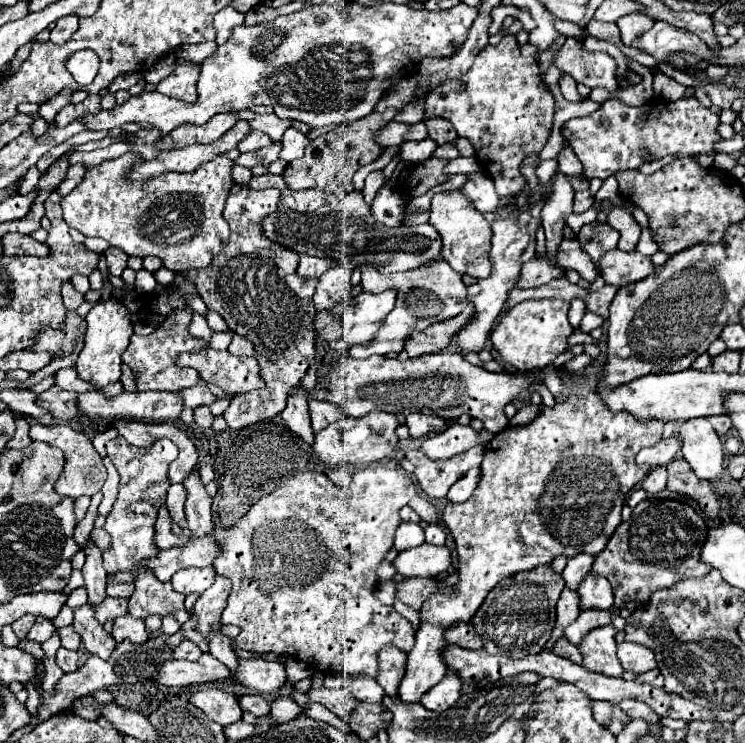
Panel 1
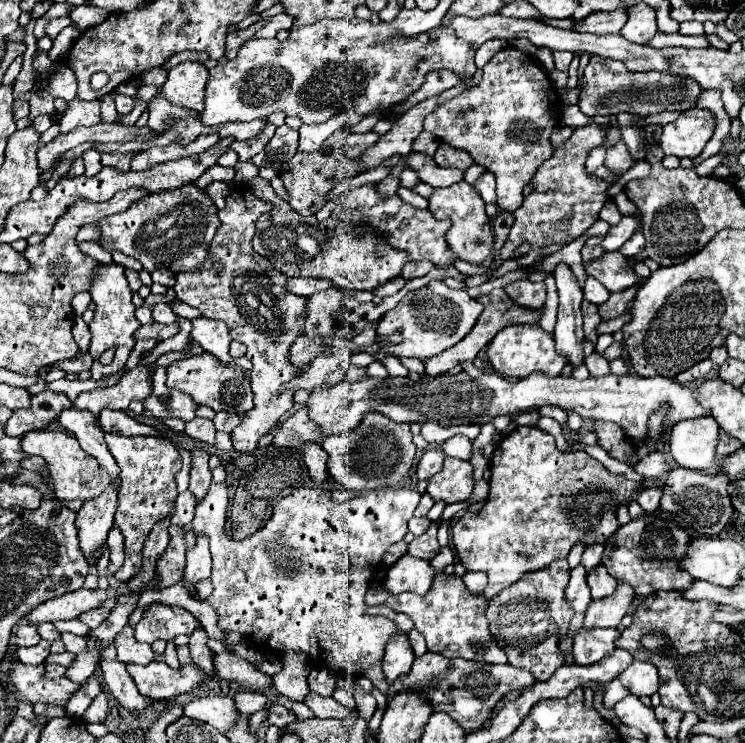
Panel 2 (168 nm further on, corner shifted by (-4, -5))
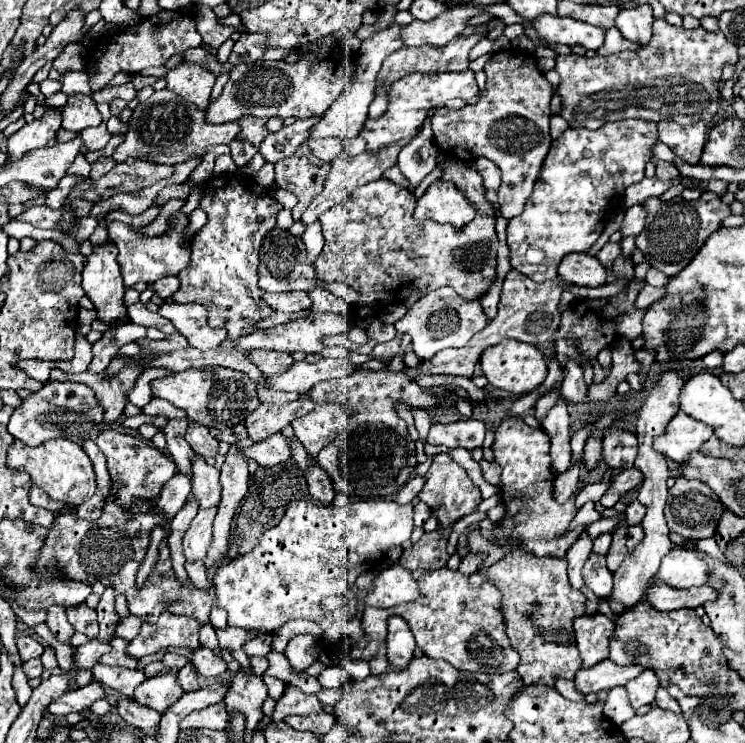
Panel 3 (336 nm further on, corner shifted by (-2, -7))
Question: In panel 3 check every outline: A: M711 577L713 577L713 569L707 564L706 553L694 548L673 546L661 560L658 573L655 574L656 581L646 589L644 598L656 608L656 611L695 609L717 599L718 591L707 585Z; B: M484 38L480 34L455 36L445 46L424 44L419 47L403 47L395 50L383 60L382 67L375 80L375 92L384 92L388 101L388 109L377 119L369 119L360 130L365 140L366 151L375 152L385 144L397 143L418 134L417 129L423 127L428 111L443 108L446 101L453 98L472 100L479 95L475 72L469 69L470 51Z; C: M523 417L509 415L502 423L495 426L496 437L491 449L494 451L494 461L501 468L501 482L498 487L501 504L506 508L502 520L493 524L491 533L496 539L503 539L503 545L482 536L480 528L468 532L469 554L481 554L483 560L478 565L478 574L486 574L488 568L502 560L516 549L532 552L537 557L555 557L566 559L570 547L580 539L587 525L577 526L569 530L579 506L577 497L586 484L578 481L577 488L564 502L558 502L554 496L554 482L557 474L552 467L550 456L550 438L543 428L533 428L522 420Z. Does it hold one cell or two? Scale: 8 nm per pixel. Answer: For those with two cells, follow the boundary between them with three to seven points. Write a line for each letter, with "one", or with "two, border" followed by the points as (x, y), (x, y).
A: two, border (655, 581), (665, 583), (671, 587), (706, 585)
B: two, border (468, 69), (463, 71), (414, 71), (408, 73), (391, 86), (389, 100)
C: one

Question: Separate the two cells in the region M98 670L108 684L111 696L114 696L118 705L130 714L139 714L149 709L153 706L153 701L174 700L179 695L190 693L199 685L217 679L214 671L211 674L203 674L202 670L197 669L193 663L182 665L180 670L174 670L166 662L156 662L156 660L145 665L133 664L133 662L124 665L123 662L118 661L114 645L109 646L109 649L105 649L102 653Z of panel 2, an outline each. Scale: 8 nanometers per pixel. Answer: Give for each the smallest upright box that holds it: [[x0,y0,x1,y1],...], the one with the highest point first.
[[99,645,153,714],[126,660,217,701]]

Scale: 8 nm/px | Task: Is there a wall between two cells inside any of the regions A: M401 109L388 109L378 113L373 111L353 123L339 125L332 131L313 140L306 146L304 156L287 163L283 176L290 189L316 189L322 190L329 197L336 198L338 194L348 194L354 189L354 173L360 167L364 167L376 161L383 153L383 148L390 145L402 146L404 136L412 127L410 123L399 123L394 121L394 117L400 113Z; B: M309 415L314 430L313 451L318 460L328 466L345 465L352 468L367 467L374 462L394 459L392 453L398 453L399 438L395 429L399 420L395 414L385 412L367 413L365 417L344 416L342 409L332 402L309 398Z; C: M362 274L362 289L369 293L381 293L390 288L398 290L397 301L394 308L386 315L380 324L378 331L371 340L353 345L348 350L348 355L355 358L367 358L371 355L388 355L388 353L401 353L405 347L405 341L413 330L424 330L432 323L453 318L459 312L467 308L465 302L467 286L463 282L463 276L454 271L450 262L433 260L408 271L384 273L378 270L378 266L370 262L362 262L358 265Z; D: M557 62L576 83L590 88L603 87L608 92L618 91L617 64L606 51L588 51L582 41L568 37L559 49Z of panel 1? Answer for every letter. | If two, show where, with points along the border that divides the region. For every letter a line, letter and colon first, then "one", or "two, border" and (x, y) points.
A: two, border (393, 120), (376, 135), (375, 139), (383, 147)
B: two, border (343, 416), (328, 424), (314, 434)
C: one
D: one

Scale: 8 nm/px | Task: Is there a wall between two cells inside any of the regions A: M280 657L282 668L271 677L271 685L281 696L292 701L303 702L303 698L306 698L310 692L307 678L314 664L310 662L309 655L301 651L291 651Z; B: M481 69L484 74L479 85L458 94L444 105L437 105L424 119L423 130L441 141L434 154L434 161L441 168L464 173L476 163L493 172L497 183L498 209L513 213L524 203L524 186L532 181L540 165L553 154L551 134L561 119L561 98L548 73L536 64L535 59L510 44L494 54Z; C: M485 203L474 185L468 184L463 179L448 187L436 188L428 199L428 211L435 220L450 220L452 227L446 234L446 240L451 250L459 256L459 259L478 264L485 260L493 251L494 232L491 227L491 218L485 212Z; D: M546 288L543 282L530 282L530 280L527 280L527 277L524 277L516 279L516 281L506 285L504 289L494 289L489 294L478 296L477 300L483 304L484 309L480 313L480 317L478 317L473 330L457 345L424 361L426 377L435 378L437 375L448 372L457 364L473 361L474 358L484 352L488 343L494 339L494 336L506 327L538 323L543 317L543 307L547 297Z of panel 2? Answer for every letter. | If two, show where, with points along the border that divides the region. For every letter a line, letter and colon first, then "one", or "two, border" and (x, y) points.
A: one
B: two, border (441, 142), (444, 141), (454, 148), (463, 149), (474, 163)
C: one
D: two, border (503, 289), (512, 300), (523, 308), (542, 309)

